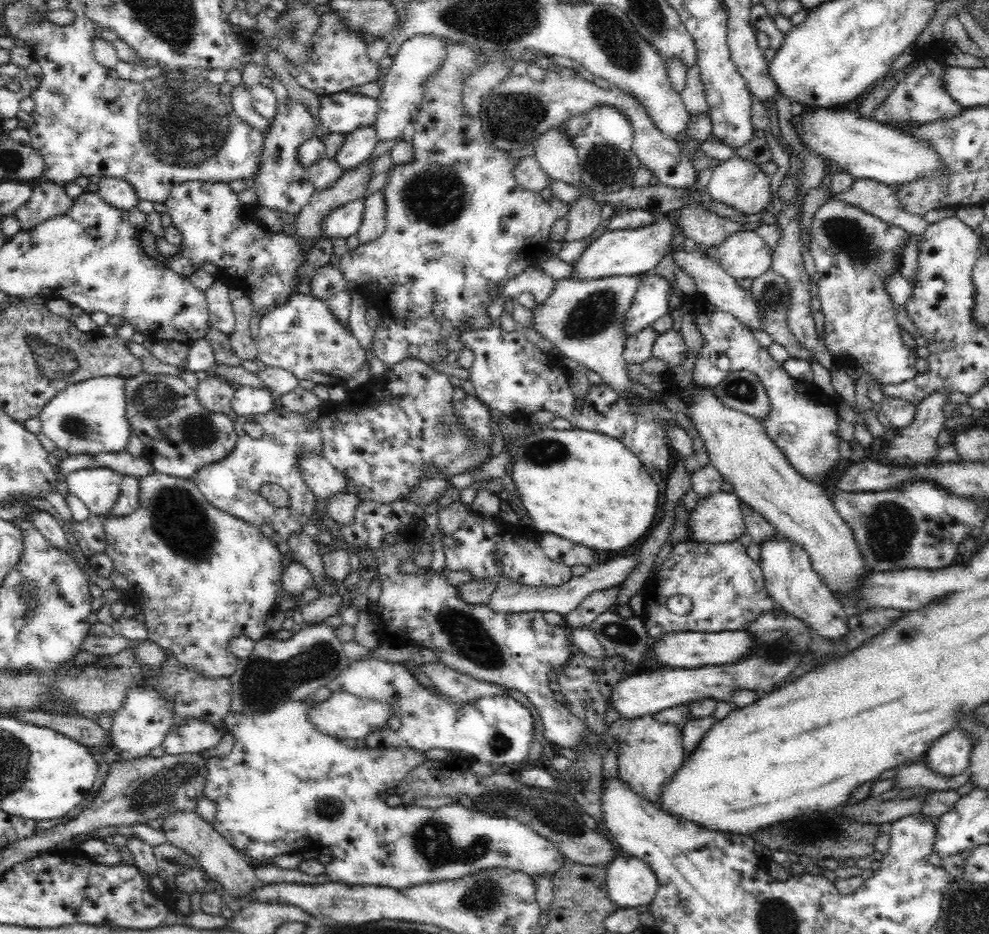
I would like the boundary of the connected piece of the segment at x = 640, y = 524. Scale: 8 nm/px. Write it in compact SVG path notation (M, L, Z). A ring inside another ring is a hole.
M548 427L534 431L520 440L510 476L538 534L554 534L594 550L612 550L614 553L630 544L639 544L638 540L646 536L654 520L654 512L658 510L658 486L639 458L620 440L600 432Z

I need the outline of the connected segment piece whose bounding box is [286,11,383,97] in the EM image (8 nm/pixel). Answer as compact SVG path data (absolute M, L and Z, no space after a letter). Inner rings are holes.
M333 11L323 14L320 28L314 33L310 42L310 52L306 54L306 60L300 65L292 67L288 62L286 67L296 82L302 88L308 88L317 94L335 95L338 92L348 91L352 86L362 86L368 82L374 82L383 72L379 62L373 62L366 52L366 41L360 32L346 31L345 24L338 19Z

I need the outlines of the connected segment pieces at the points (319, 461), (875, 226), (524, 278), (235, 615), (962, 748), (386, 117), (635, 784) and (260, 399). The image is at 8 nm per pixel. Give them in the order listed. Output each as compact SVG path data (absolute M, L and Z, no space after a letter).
M300 455L299 472L303 482L316 498L328 500L333 495L348 493L343 476L321 455Z
M834 193L830 194L830 196L825 200L824 204L822 204L816 210L811 219L809 248L812 253L812 257L814 257L816 269L820 274L820 282L818 287L819 298L822 302L820 311L824 312L825 316L825 323L823 325L825 329L825 336L823 339L825 340L828 350L835 358L852 358L852 360L856 360L856 362L862 366L862 370L864 370L864 372L872 374L876 380L879 380L886 386L900 386L908 379L914 378L914 376L917 374L917 369L915 367L917 356L907 345L902 344L902 339L900 336L901 326L898 326L898 324L896 324L896 320L894 320L896 310L894 310L894 306L892 306L892 299L890 299L890 297L888 297L888 293L884 291L884 283L882 283L882 280L884 280L885 277L898 275L898 268L901 264L902 246L906 244L907 232L904 229L896 227L896 225L889 225L887 222L880 220L877 216L868 214L862 209L859 209L857 206L850 206L849 204L846 204L843 200L837 198Z
M534 264L528 266L518 276L506 281L503 287L495 292L495 296L497 297L498 294L508 294L508 296L512 296L513 300L520 292L530 292L530 294L534 295L534 308L537 309L550 296L555 281L548 276L544 276L544 273Z
M154 470L148 477L139 480L139 505L138 508L124 518L110 518L104 524L107 548L105 553L112 559L113 570L120 572L131 584L132 597L140 604L141 612L145 616L145 625L149 630L147 638L158 643L162 648L169 649L181 665L188 669L197 669L205 677L229 677L237 667L239 658L230 652L229 644L237 636L246 636L256 642L266 636L264 622L273 611L276 610L276 597L283 587L280 584L280 576L286 563L285 555L278 551L275 543L264 537L258 528L244 523L244 520L228 515L227 512L209 504L200 490L190 479L180 479L176 476L162 474Z
M952 729L932 743L925 764L934 774L954 777L969 766L973 745L966 732Z
M418 34L406 40L393 56L392 66L385 70L384 88L377 98L378 111L373 123L379 142L388 142L397 137L408 134L414 114L421 106L422 96L424 96L423 85L430 80L428 76L434 74L446 57L446 50L452 42L443 37L433 35Z
M653 715L635 719L617 719L607 728L607 735L617 742L617 776L642 798L656 803L663 787L682 766L686 756L682 729L677 724L660 723Z
M235 386L230 398L230 410L236 416L266 414L272 408L270 391L250 386Z

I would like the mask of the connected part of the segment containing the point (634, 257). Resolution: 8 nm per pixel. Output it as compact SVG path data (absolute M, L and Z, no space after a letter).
M662 215L644 228L608 230L588 244L578 260L570 263L572 274L564 279L591 281L613 276L633 277L653 272L672 247L672 228L674 220Z

